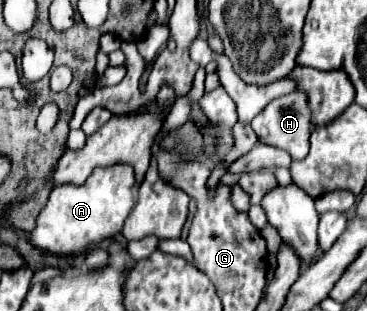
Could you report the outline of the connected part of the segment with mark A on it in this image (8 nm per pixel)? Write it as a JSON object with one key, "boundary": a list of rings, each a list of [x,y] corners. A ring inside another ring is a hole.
{"boundary":[[[115,164],[109,168],[97,168],[87,184],[83,186],[59,186],[49,194],[45,208],[37,216],[35,230],[29,232],[27,240],[33,248],[53,254],[69,256],[83,252],[99,242],[113,238],[121,232],[125,218],[135,206],[133,196],[135,174],[129,164]]]}

